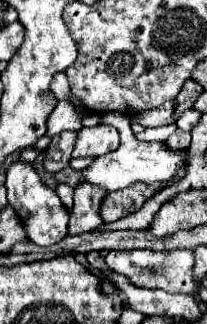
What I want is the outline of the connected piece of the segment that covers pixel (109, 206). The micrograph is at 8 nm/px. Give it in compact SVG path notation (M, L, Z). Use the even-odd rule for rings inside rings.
M177 170L177 174L167 180L167 182L153 182L153 184L145 184L145 182L137 182L127 186L125 190L117 190L113 194L107 194L101 202L101 218L105 224L115 222L127 214L137 212L151 196L155 196L159 190L177 184L181 178L185 176L185 170Z

